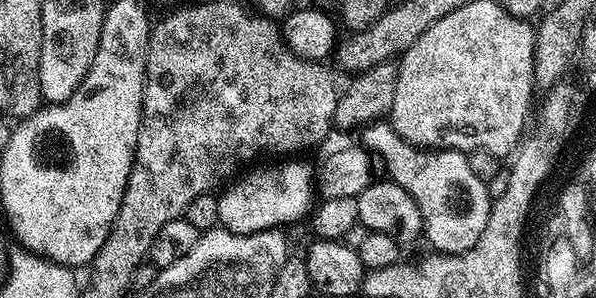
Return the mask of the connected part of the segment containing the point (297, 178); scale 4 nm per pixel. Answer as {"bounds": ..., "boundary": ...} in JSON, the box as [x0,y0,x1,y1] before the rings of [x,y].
{"bounds":[219,160,314,234],"boundary":[[[286,160],[284,164],[266,166],[264,168],[253,167],[252,172],[240,179],[236,184],[231,183],[224,194],[219,195],[219,218],[227,228],[240,234],[253,234],[256,231],[274,230],[280,224],[288,224],[304,215],[307,215],[311,207],[310,198],[312,190],[314,194],[314,172],[302,162],[302,160]]]}

